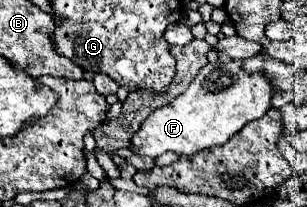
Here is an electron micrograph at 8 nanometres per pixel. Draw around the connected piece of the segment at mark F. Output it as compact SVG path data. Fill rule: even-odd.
M242 61L228 65L208 63L192 79L188 89L170 105L160 107L148 115L142 127L132 137L132 153L158 157L166 151L176 155L194 155L202 149L224 145L234 133L254 119L260 119L270 109L272 85L264 75L248 75L242 71Z

